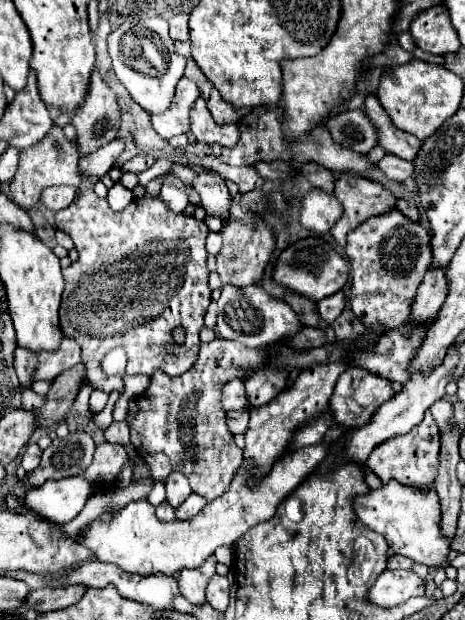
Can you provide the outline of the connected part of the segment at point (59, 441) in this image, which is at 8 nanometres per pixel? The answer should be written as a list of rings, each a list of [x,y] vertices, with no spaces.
[[[71,432],[67,444],[63,438],[55,438],[45,450],[37,472],[27,474],[27,482],[21,482],[23,490],[29,490],[35,484],[45,480],[61,480],[67,476],[81,476],[91,464],[95,452],[95,442],[87,432]]]

